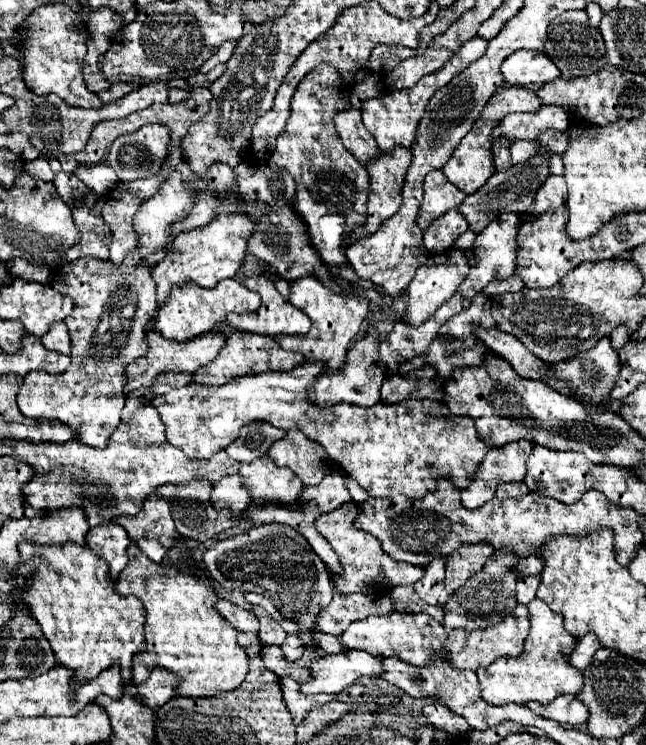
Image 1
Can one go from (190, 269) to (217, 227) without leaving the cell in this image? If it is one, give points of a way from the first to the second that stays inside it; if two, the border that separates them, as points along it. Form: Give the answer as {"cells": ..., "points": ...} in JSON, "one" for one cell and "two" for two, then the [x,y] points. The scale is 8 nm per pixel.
{"cells":"one","points":[[204,249]]}

